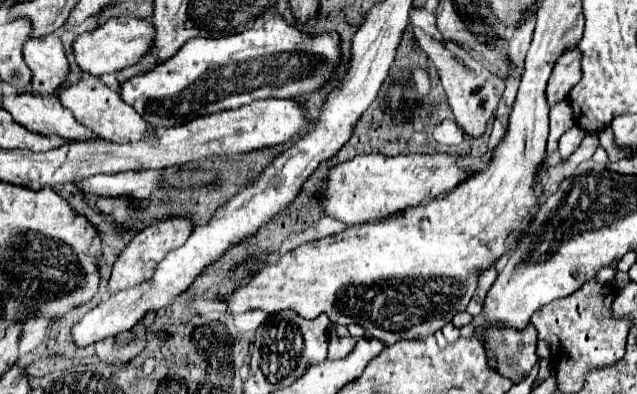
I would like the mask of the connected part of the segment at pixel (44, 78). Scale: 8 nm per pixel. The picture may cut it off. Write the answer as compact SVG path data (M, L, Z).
M57 35L37 37L25 43L23 57L33 73L33 93L57 93L69 75L69 61L65 47Z

